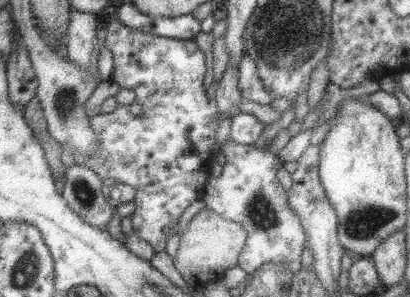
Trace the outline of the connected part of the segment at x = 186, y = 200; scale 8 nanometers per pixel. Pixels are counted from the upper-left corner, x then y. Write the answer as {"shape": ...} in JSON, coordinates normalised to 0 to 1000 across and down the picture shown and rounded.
{"shape":[[[290,71],[261,88],[256,155],[273,178],[276,242],[268,273],[283,276],[293,296],[324,303],[329,350],[339,350],[344,377],[324,387],[312,354],[288,350],[276,377],[222,391],[217,418],[239,458],[239,505],[212,522],[176,505],[166,485],[154,485],[154,502],[178,522],[188,556],[227,572],[256,616],[315,623],[329,640],[322,673],[329,707],[310,737],[320,744],[334,798],[354,808],[385,852],[407,822],[410,795],[398,774],[429,774],[441,721],[476,673],[488,673],[510,599],[510,556],[520,532],[515,492],[527,478],[524,444],[537,404],[527,337],[505,327],[490,279],[500,256],[500,189],[476,135],[437,135],[344,108],[300,88]]]}

